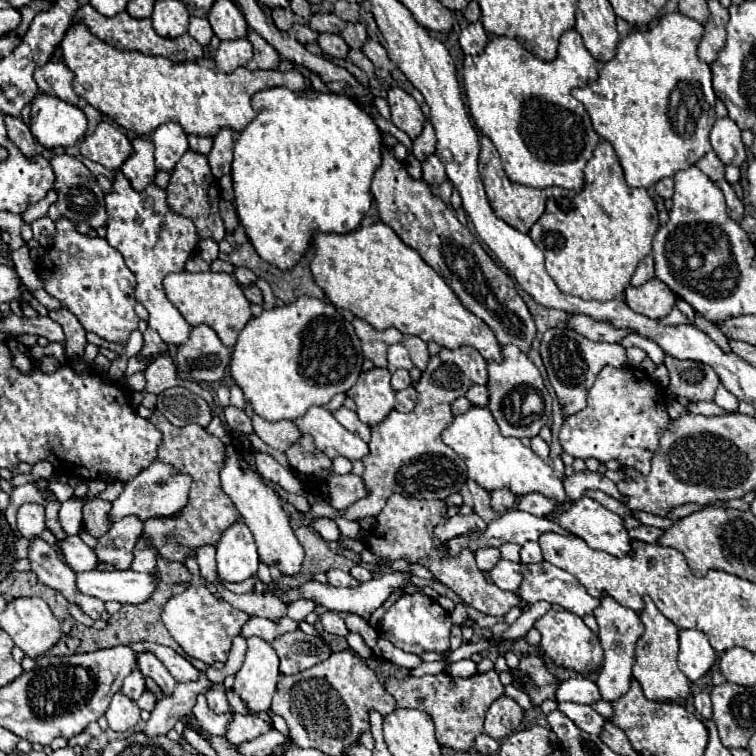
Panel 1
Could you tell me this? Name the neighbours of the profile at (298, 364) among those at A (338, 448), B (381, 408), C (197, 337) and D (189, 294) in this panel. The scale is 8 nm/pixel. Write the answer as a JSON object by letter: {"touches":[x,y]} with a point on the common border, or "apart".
{"A":{"touches":[308,409]},"B":{"touches":[356,381]},"C":{"touches":[230,360]},"D":{"touches":[239,331]}}

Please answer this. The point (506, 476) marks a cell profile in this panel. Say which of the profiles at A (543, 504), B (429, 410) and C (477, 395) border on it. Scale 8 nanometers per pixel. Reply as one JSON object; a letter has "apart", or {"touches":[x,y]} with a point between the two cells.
{"A":{"touches":[541,493]},"B":{"touches":[452,448]},"C":{"touches":[479,405]}}

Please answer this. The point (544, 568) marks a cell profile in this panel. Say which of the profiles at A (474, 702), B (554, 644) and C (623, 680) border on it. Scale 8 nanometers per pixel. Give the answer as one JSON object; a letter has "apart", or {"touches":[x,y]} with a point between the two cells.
{"A":"apart","B":{"touches":[572,612]},"C":{"touches":[597,607]}}

